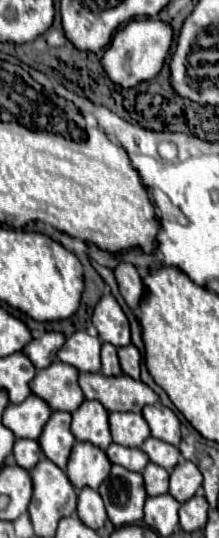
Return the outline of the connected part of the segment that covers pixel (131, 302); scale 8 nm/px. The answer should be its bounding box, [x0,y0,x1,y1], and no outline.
[114,263,144,311]

